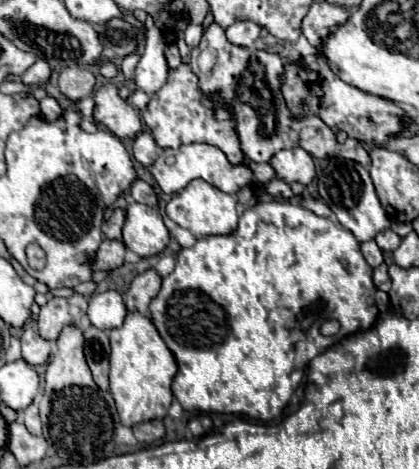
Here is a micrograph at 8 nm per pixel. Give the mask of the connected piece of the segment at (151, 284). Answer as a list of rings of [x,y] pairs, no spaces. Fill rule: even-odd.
[[[147,269],[145,273],[139,273],[135,279],[133,279],[133,283],[131,283],[131,287],[129,287],[129,291],[125,293],[125,305],[127,305],[127,309],[129,311],[139,311],[139,313],[149,313],[149,303],[151,303],[151,299],[159,293],[159,289],[161,289],[161,275],[155,271],[155,269]]]

